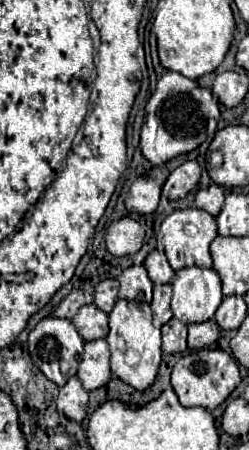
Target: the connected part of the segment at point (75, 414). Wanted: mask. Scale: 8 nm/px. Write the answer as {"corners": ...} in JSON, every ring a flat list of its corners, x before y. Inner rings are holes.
{"corners":[[71,376,57,396,57,410,63,412,69,420,81,422,87,416,87,402,89,394,81,386,79,378]]}

